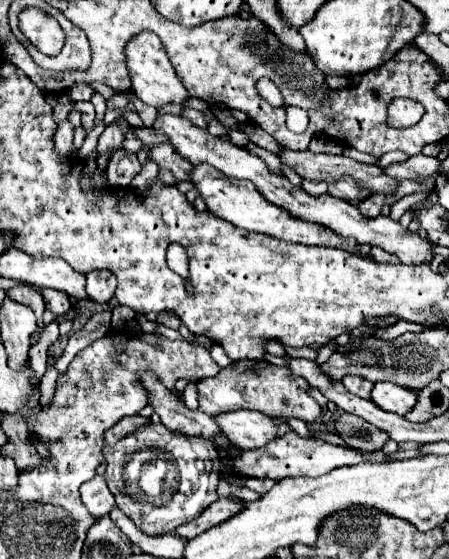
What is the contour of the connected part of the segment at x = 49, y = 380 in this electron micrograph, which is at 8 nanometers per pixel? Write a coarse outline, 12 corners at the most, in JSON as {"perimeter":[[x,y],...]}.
{"perimeter":[[49,355],[46,373],[40,382],[40,405],[48,405],[60,375]]}

